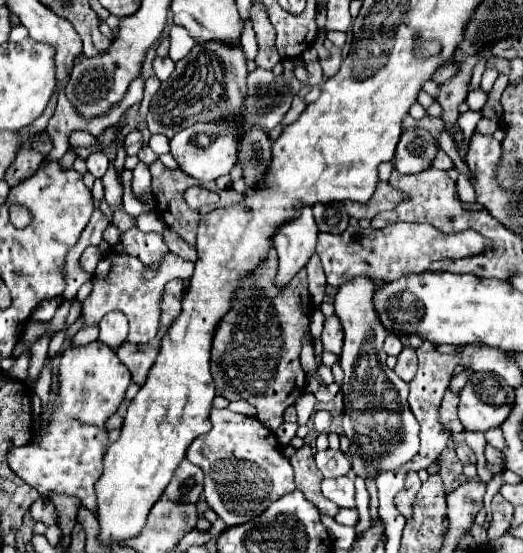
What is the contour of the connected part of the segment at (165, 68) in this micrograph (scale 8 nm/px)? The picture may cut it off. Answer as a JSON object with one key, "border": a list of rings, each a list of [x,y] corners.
{"border":[[[156,56],[153,61],[153,69],[155,75],[158,77],[160,81],[165,81],[175,68],[175,63],[169,58],[160,58]]]}

